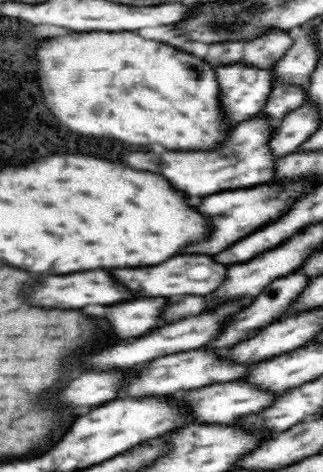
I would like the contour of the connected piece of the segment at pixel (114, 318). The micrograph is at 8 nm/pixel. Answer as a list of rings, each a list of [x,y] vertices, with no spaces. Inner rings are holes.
[[[154,297],[106,305],[104,321],[118,337],[140,337],[154,329],[164,303],[164,297]]]

